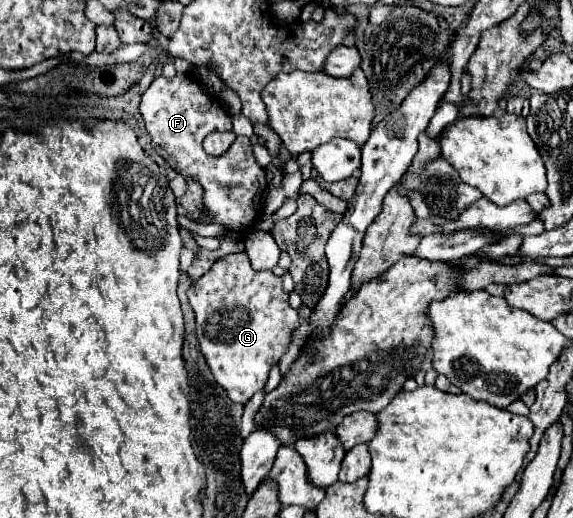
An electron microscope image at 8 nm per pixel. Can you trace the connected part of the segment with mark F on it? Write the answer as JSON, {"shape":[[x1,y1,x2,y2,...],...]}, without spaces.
{"shape":[[178,73,174,79,160,75,144,91,140,115,144,119,146,131,152,137,152,147,156,147,156,151,168,161,172,169,176,169,180,175,194,175,204,187,202,219,206,219,206,223,220,223,232,233,240,233,246,223,254,227,262,213,266,173,258,165,250,141,246,137,238,137,220,157,210,157,204,149,196,149,202,147,202,141,208,133,232,129,232,117,224,111,216,97,206,95,198,81,190,75]]}

